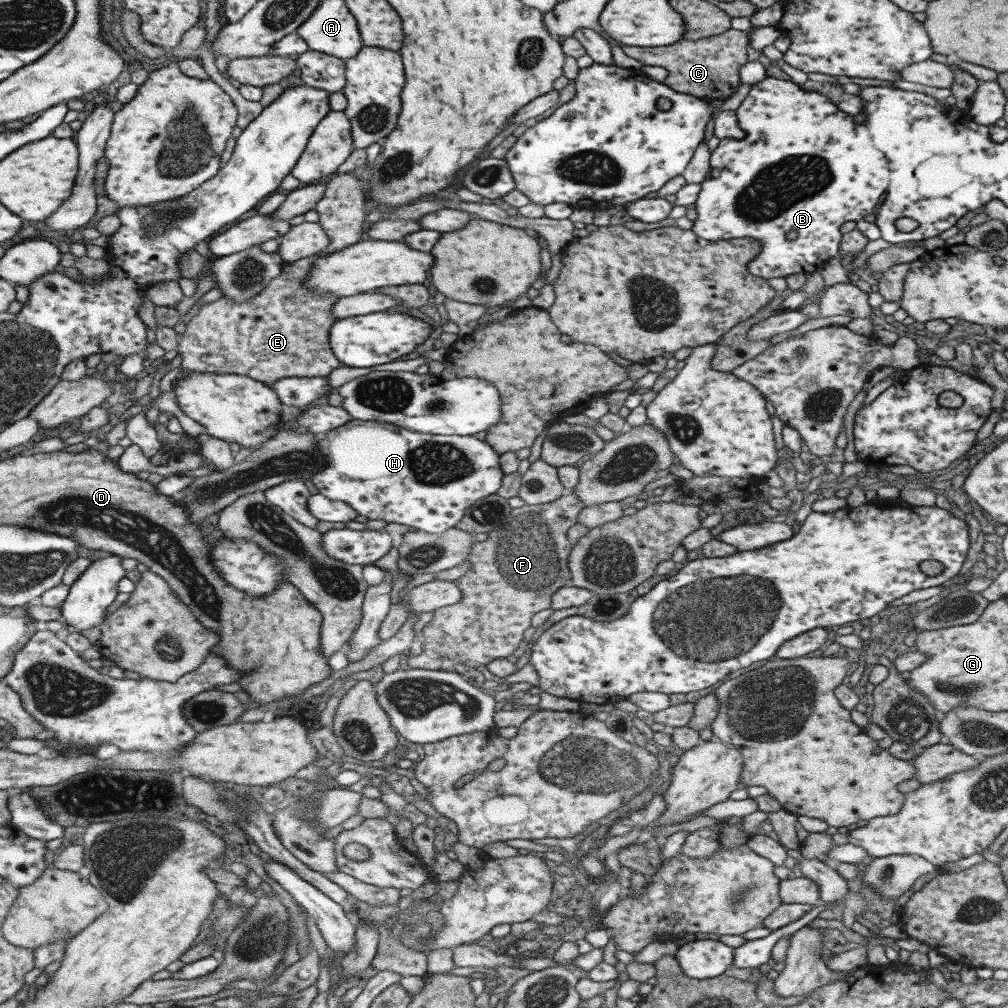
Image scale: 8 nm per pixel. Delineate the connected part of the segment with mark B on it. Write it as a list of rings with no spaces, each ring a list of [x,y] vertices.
[[[765,77],[761,82],[753,84],[747,96],[734,110],[737,126],[742,134],[738,138],[722,138],[715,149],[710,152],[708,166],[709,171],[703,182],[694,202],[696,212],[695,220],[692,222],[691,232],[705,240],[729,240],[749,238],[755,239],[762,244],[761,250],[746,264],[749,274],[768,278],[786,277],[791,274],[811,273],[818,270],[823,262],[836,255],[838,244],[841,238],[839,226],[847,221],[857,221],[867,214],[873,212],[875,203],[881,194],[886,191],[889,180],[889,168],[883,152],[877,150],[871,142],[871,135],[862,124],[853,123],[851,115],[837,109],[836,104],[831,103],[827,97],[812,91],[803,91],[800,86],[787,82],[787,80],[776,80],[772,77]]]

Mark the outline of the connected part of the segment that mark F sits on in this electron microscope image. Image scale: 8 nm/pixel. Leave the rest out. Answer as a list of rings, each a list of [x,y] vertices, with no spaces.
[[[572,492],[563,494],[550,504],[524,505],[513,509],[501,527],[487,532],[486,540],[474,541],[471,552],[467,554],[471,568],[454,580],[461,593],[460,599],[455,604],[432,611],[431,620],[417,636],[414,650],[431,650],[441,658],[449,658],[453,662],[473,662],[475,665],[509,656],[523,640],[523,632],[530,626],[531,616],[550,608],[551,595],[558,588],[572,584],[567,567],[572,544],[567,541],[567,530],[576,523],[577,513],[583,508],[583,503]]]

